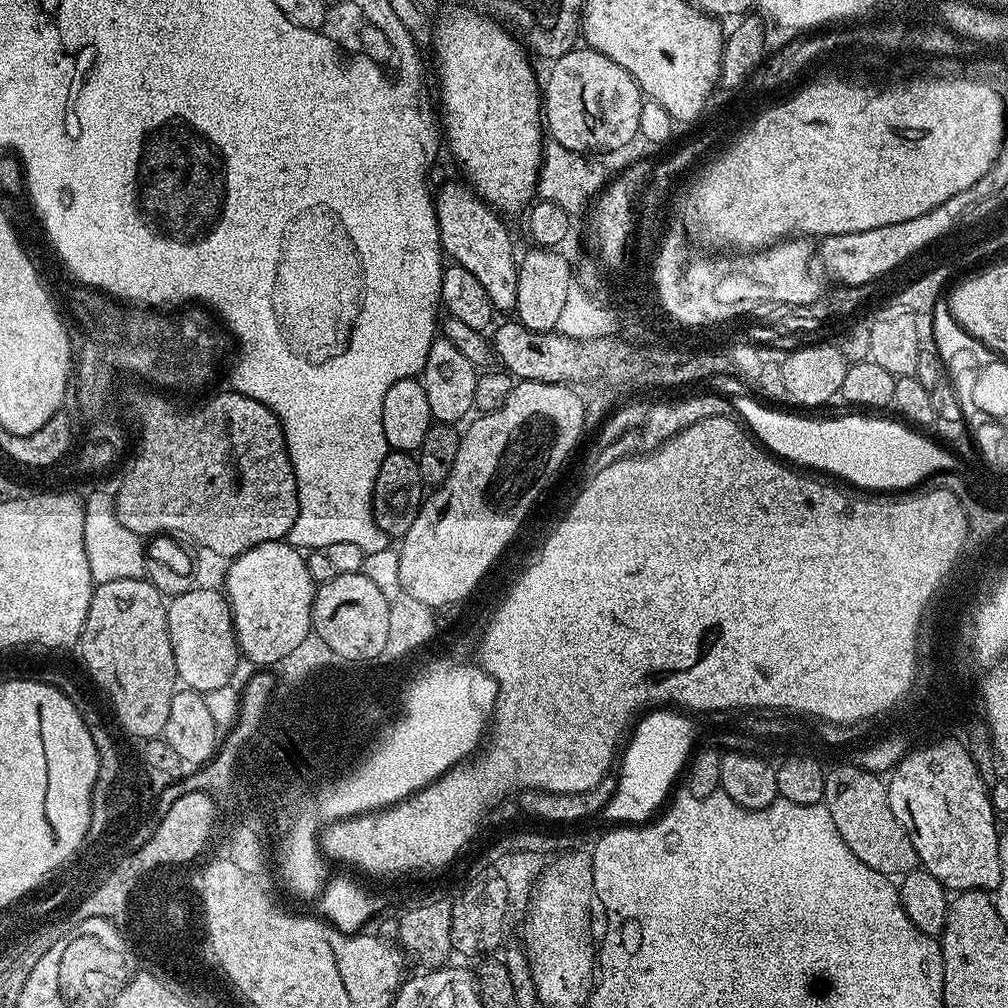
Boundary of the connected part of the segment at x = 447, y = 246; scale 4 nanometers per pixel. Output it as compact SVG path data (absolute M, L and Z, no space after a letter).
M467 183L444 184L434 196L436 221L440 224L440 246L449 261L461 264L490 296L490 302L497 313L511 313L516 307L518 282L516 281L517 257L512 257L512 236L499 220L497 209L485 204Z

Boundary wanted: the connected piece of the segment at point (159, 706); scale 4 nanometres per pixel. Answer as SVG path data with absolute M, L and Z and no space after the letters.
M118 578L118 582L106 582L93 587L90 610L86 614L86 622L80 635L78 655L85 658L85 663L92 668L89 679L94 684L102 682L116 698L125 726L136 734L147 734L150 739L163 733L167 715L170 714L170 698L174 698L178 690L178 677L174 650L170 646L166 596L152 585L151 580Z

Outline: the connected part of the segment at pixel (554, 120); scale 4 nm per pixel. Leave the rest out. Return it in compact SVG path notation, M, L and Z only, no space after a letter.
M577 46L571 52L562 54L558 59L551 61L552 70L548 74L548 81L542 84L542 120L546 125L553 141L566 150L574 150L585 154L597 154L610 150L617 150L625 146L626 142L639 133L639 115L645 97L634 78L618 62L610 62L606 54L598 54L593 48Z

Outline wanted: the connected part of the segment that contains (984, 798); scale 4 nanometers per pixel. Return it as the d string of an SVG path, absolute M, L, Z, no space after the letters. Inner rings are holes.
M956 745L917 753L907 763L896 765L886 780L890 810L910 834L919 867L934 874L945 889L958 892L988 892L999 885L998 814L992 809L989 785Z

